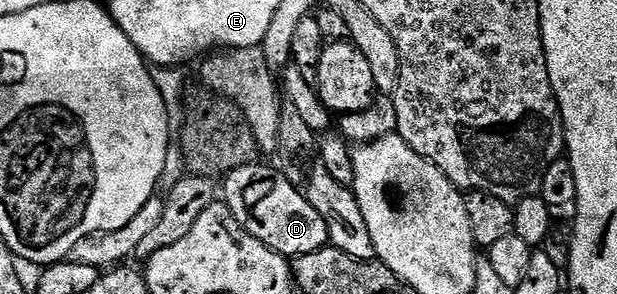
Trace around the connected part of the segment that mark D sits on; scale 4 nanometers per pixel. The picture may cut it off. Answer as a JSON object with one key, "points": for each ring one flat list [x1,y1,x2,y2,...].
{"points":[[252,164,235,169,223,180,224,205,233,212,243,230,261,240,270,250,284,256,298,256,317,252,328,245,327,224,321,212,313,208,311,201,300,187,289,184,285,176,275,171,274,165]]}

